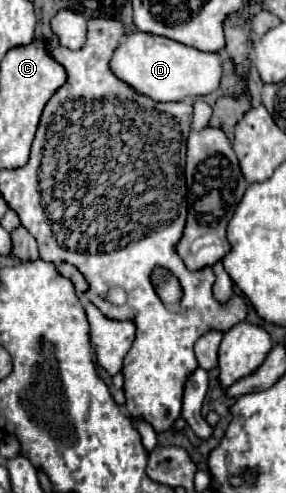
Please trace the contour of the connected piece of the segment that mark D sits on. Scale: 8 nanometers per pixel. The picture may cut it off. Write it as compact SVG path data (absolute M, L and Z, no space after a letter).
M141 31L123 37L109 67L123 83L129 83L129 87L153 101L185 101L201 97L213 93L221 79L221 59L217 53L203 53L183 43Z

